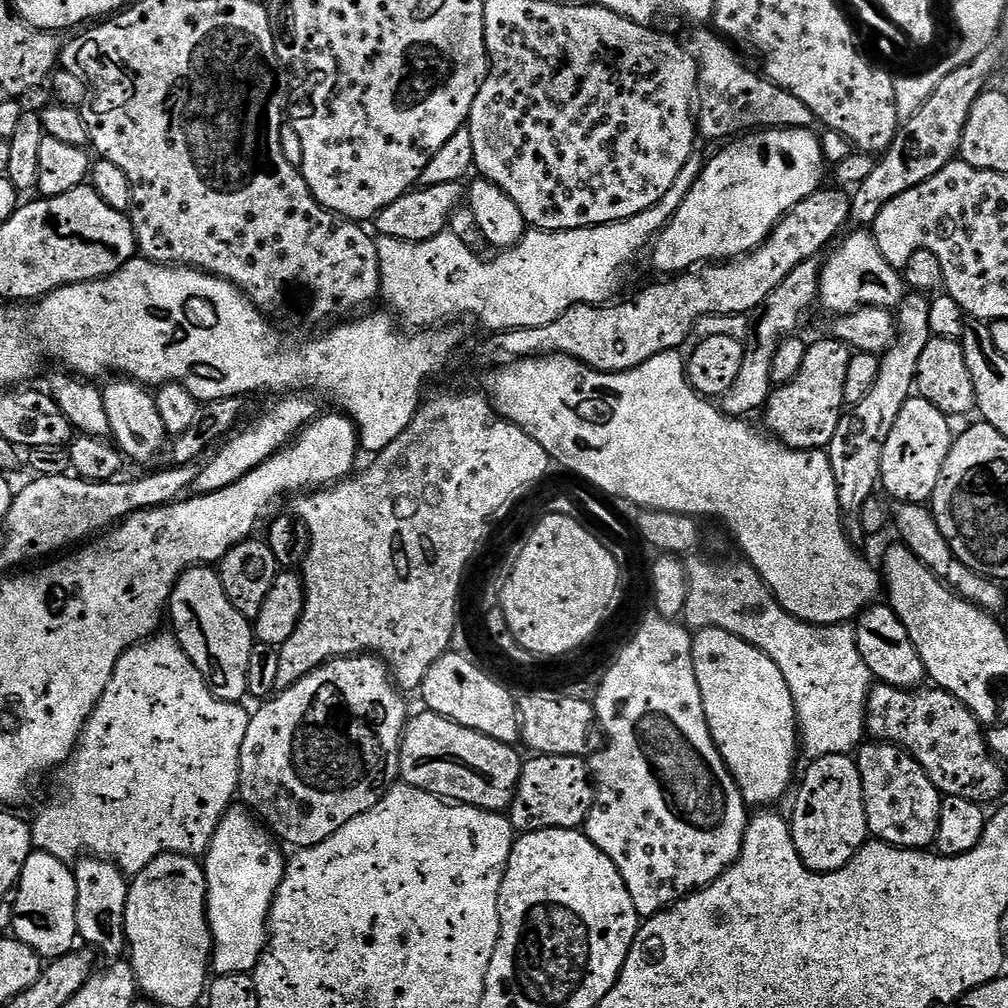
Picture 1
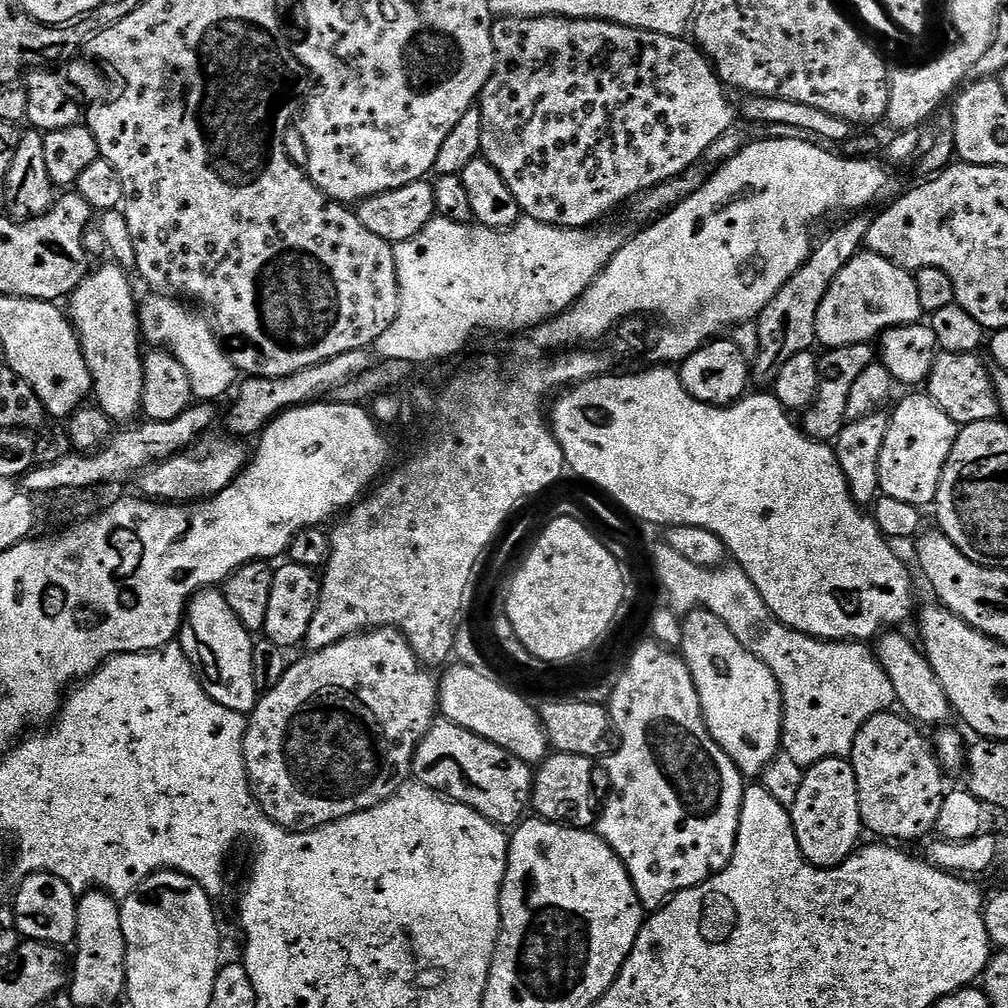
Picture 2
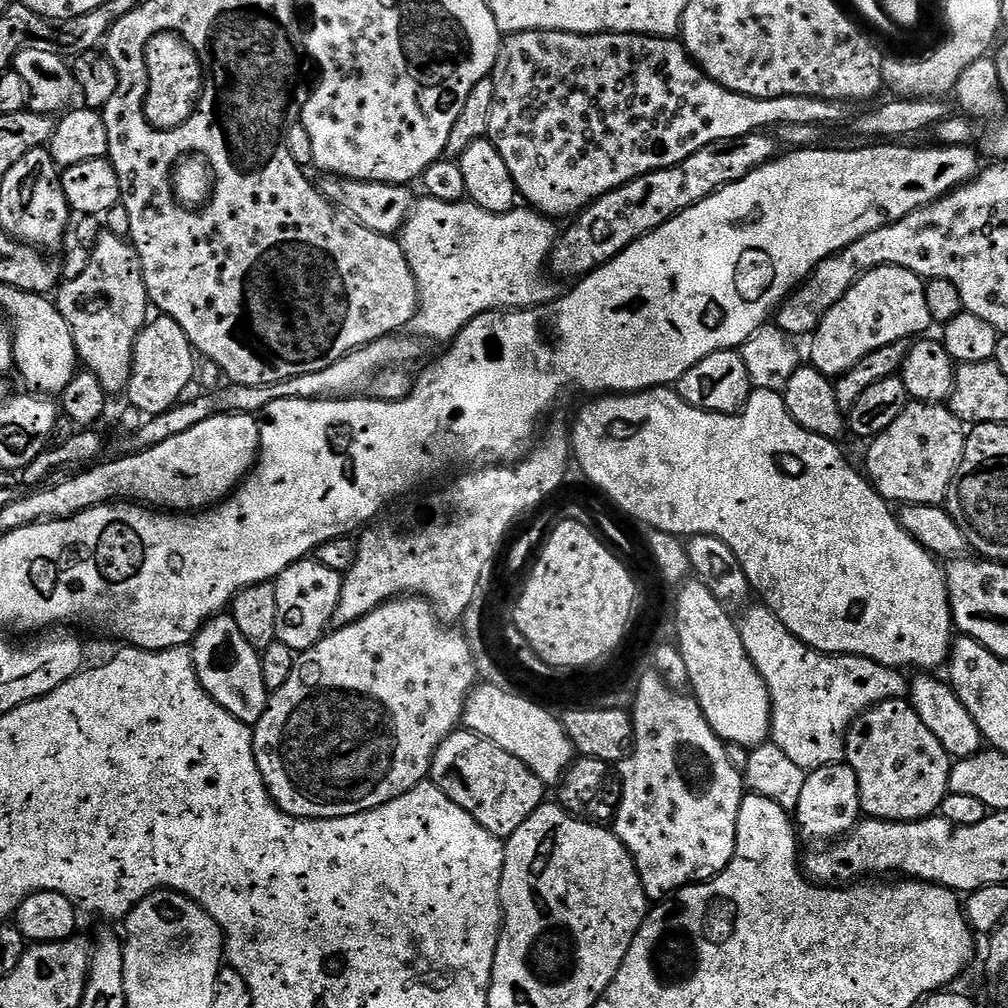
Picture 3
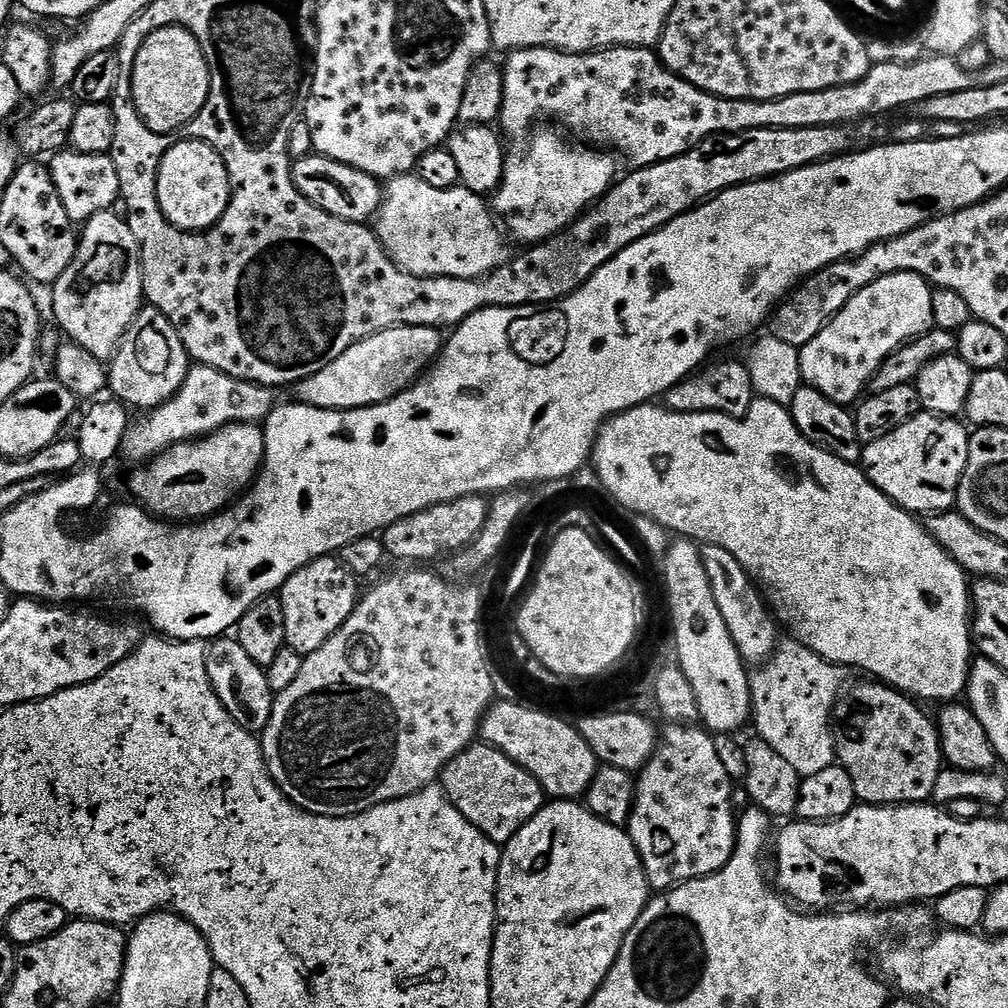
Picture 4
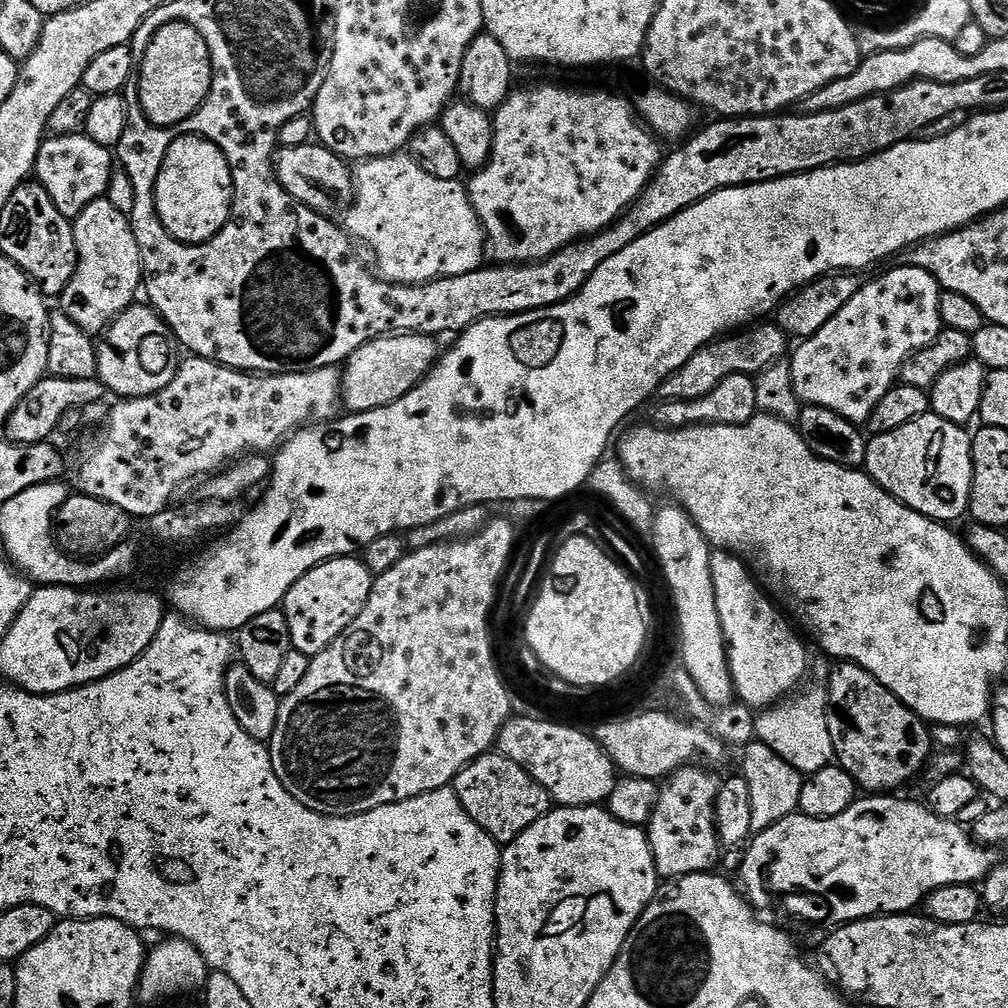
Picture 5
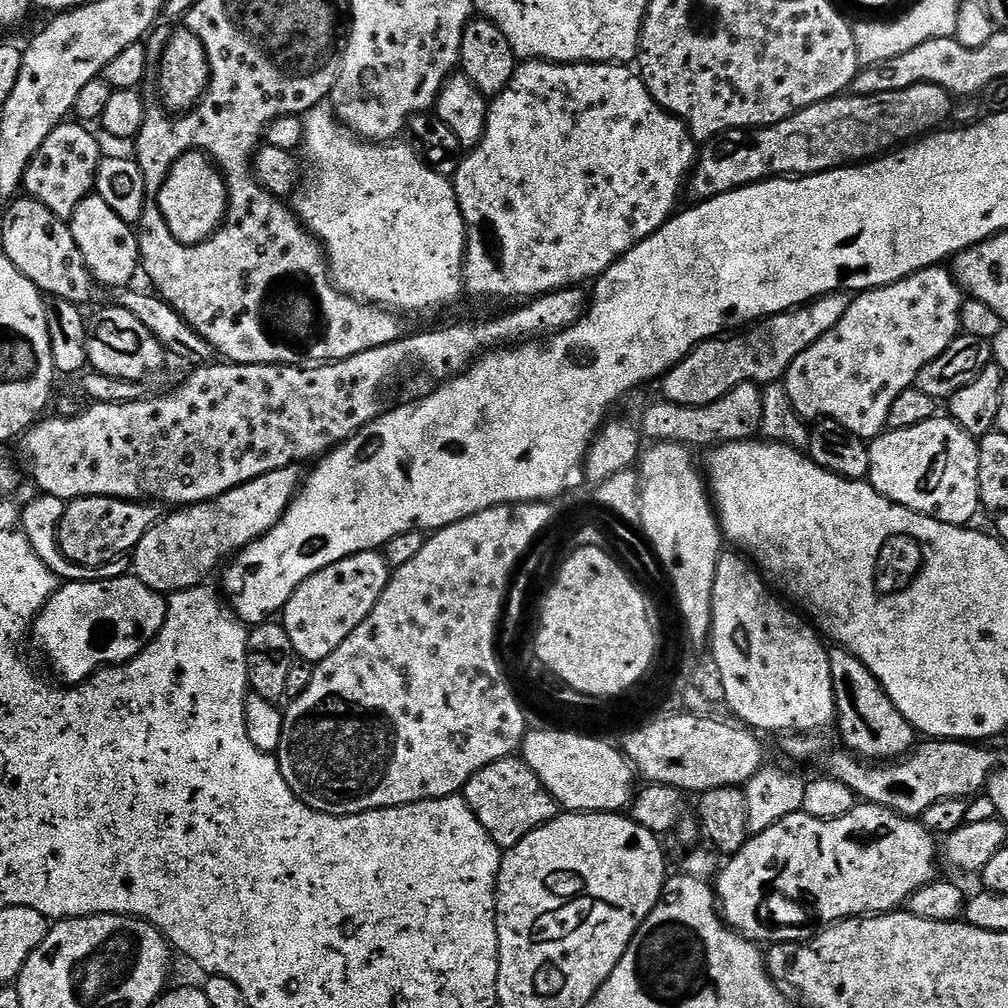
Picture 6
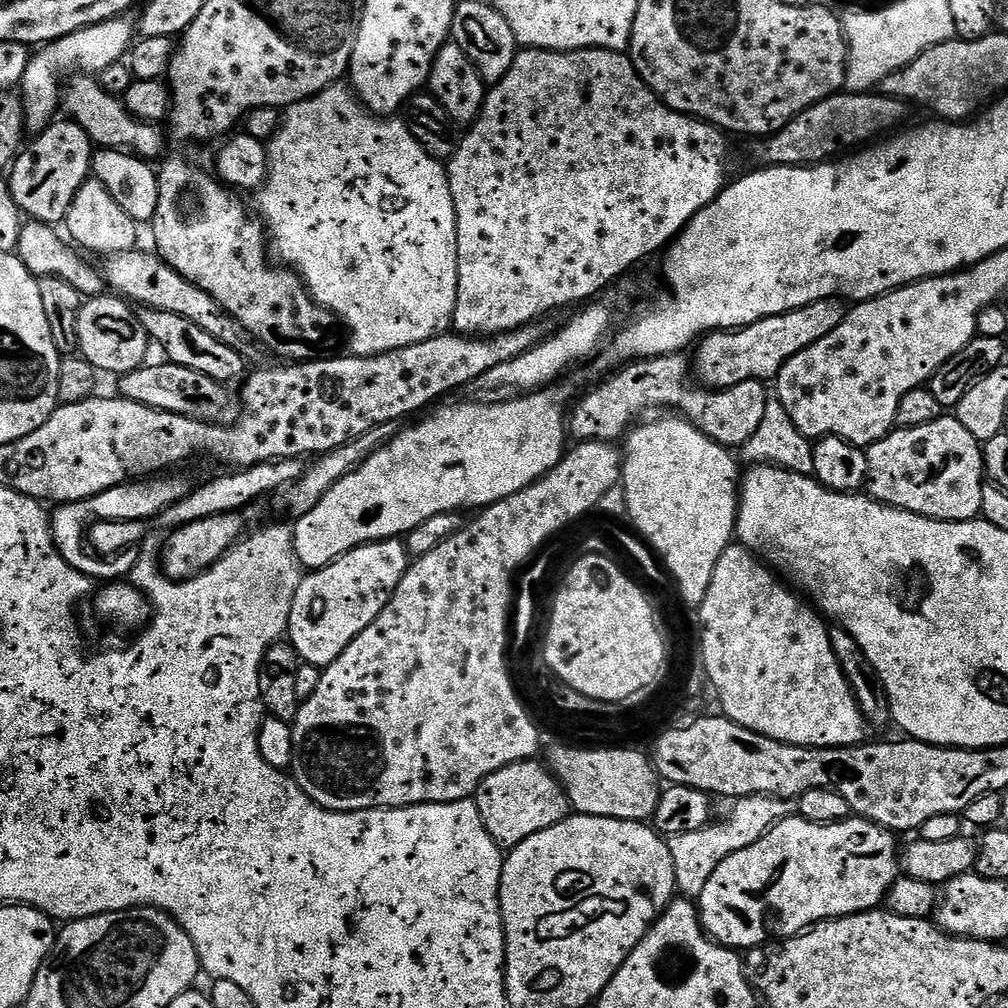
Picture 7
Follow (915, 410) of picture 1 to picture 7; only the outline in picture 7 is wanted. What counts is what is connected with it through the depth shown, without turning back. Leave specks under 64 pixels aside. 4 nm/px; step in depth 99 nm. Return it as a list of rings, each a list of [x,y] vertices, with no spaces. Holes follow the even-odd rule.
[[[942,414],[934,422],[930,422],[926,426],[914,426],[913,428],[896,428],[895,430],[888,433],[888,435],[881,438],[878,442],[867,445],[866,453],[868,455],[868,477],[866,481],[866,492],[867,495],[871,496],[874,500],[879,500],[882,504],[888,504],[891,508],[901,508],[907,512],[913,512],[919,516],[929,516],[932,520],[975,520],[980,516],[980,507],[982,506],[982,490],[984,489],[986,483],[986,473],[984,471],[984,449],[982,447],[981,441],[974,438],[974,434],[970,434],[970,430],[966,430],[966,426],[962,426],[962,422],[956,420],[955,415],[952,414]]]

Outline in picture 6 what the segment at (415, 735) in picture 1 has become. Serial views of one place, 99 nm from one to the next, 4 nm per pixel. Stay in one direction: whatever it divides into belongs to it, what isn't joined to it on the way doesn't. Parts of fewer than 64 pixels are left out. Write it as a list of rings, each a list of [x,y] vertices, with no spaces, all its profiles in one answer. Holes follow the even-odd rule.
[[[513,754],[478,770],[470,782],[466,782],[462,799],[476,816],[476,822],[486,830],[493,842],[507,850],[513,848],[526,834],[544,824],[549,824],[558,814],[556,800],[542,786],[538,774],[519,755]]]

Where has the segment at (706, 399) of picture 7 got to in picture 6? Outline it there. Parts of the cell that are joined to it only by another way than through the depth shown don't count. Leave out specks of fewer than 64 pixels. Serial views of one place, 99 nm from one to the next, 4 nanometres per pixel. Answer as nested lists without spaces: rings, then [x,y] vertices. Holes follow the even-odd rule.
[[[759,383],[740,384],[731,389],[724,397],[709,405],[691,408],[686,405],[659,402],[652,404],[638,419],[638,428],[652,442],[667,442],[670,444],[729,444],[734,440],[751,440],[760,431],[762,422],[762,398],[764,397]]]

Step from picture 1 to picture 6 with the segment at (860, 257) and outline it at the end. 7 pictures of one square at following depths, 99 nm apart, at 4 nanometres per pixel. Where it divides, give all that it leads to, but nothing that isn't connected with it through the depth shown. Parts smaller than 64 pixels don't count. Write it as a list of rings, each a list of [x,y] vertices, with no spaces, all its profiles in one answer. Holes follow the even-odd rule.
[[[926,266],[921,272],[910,272],[906,278],[893,280],[890,286],[861,291],[853,299],[852,305],[846,310],[846,314],[842,316],[842,320],[838,322],[836,328],[830,329],[826,335],[818,338],[804,353],[798,354],[792,364],[790,364],[782,383],[784,389],[788,392],[788,397],[794,406],[794,410],[804,417],[805,421],[833,420],[841,424],[847,432],[851,432],[853,436],[859,436],[865,442],[875,440],[881,432],[885,431],[888,415],[890,414],[890,406],[894,406],[894,398],[898,398],[898,394],[902,394],[902,390],[913,387],[916,383],[916,376],[922,370],[922,366],[926,366],[926,362],[934,362],[934,358],[938,358],[938,354],[942,354],[942,350],[946,350],[946,346],[950,346],[950,342],[954,342],[956,337],[961,335],[960,314],[965,303],[965,293],[960,285],[957,284],[956,277],[944,266]]]

